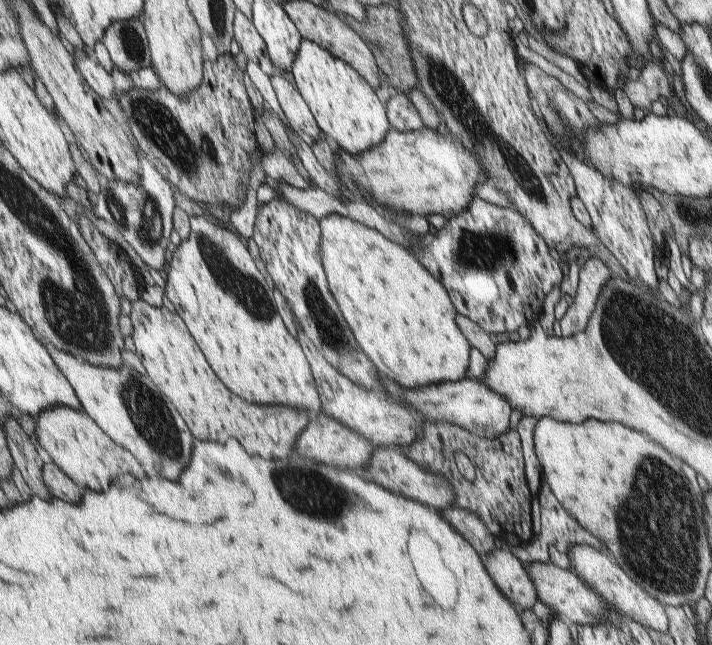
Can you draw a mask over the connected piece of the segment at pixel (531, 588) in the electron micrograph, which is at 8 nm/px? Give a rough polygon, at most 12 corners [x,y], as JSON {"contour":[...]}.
{"contour":[[510,549],[482,558],[502,594],[520,610],[537,601],[528,567]]}

